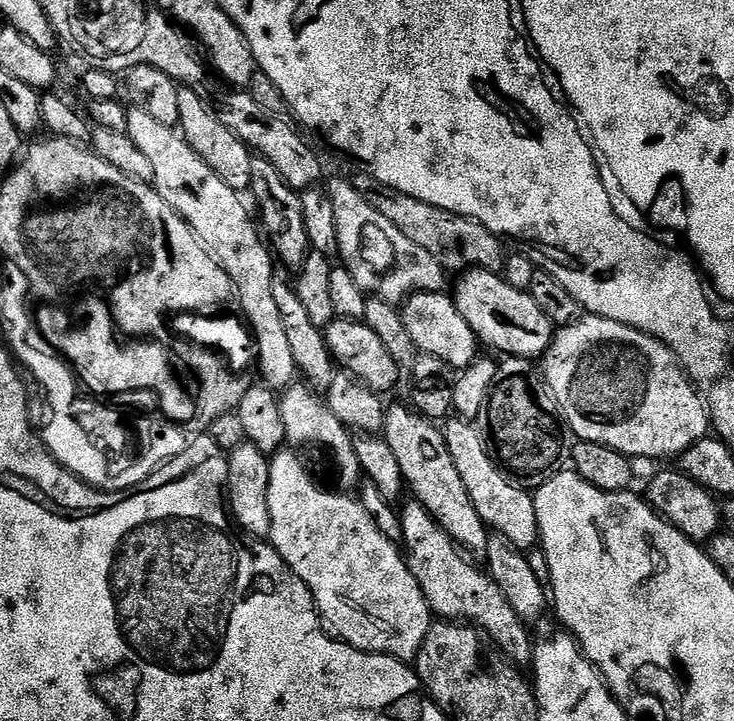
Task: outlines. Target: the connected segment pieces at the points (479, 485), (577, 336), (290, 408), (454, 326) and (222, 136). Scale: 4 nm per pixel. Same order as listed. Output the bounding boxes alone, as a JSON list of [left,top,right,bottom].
[[442,418,540,550],[538,314,710,460],[280,382,362,490],[402,292,478,370],[178,88,254,193]]

